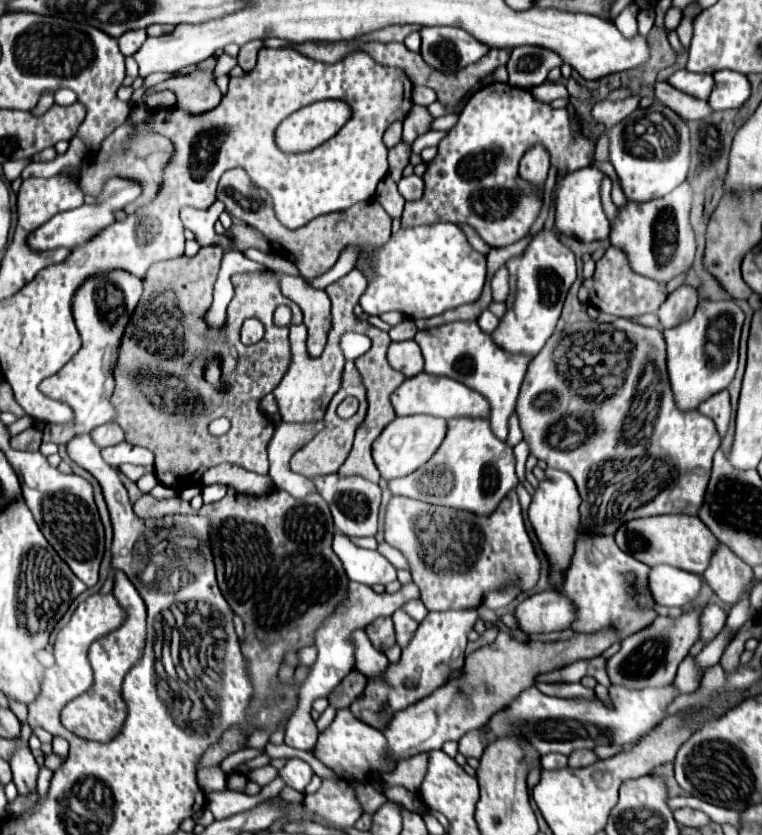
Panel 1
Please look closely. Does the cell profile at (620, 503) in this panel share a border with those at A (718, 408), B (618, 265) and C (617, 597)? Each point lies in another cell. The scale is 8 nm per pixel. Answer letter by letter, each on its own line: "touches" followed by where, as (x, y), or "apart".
A: touches (710, 418)
B: touches (621, 317)
C: touches (597, 536)

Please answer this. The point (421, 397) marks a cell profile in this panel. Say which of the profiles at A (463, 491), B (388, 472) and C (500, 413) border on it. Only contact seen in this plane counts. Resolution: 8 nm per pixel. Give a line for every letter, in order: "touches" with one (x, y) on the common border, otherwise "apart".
A: touches (469, 417)
B: touches (423, 414)
C: touches (467, 386)

